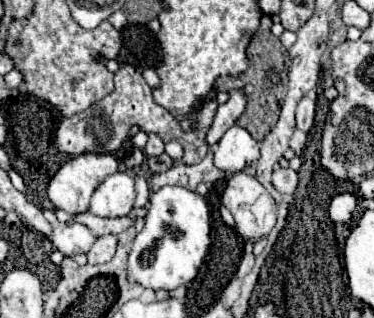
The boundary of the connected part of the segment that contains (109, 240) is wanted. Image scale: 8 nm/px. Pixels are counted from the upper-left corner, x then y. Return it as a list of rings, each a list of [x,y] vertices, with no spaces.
[[[105,235],[105,237],[99,237],[99,239],[95,241],[95,245],[91,247],[91,251],[87,253],[87,259],[89,259],[91,265],[107,263],[107,261],[113,259],[115,249],[117,249],[117,235]]]

